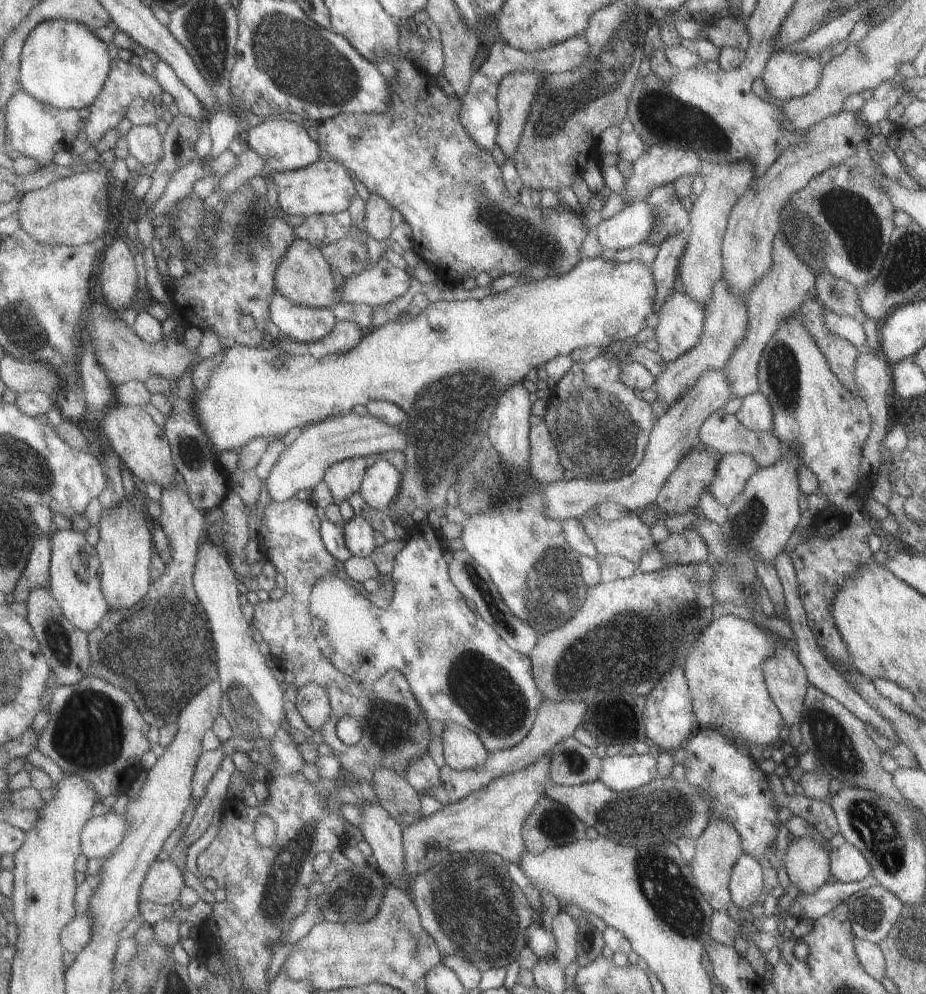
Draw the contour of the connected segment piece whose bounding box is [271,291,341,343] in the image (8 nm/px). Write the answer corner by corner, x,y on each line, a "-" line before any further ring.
280,291
273,296
271,306
272,320
283,330
286,337
292,337
296,342
314,342
329,335
335,326
341,321
336,318
334,308
314,308
292,303
291,300

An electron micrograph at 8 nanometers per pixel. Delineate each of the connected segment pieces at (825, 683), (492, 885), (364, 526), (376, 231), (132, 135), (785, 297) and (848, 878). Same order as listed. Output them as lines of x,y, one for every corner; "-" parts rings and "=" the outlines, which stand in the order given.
785,550
782,551
773,562
774,568
778,573
779,579
781,580
784,589
784,600
785,600
785,616
786,620
789,621
792,630
794,631
795,640
791,643
794,651
798,655
800,662
804,665
807,672
807,677
810,684
814,685
819,691
824,694
831,696
836,699
839,704
846,707
852,714
857,716
857,721
868,723
871,728
878,734
885,736
888,740
895,745
900,742
897,730
891,726
891,724
882,718
880,714
876,712
875,708
872,708
860,695
857,694
856,689
852,688
847,680
834,668
833,664
824,656
821,651
820,645
817,643
815,634
810,630
808,626
805,610
802,606
800,597
798,596
797,576
795,575
795,568
792,562
792,553
788,553
=
454,853
428,872
412,880
409,891
415,898
426,930
438,941
445,957
461,956
481,971
507,968
527,946
525,930
532,923
532,908
521,886
514,882
504,865
495,863
487,853
=
356,515
345,529
348,546
356,556
371,557
379,547
376,528
364,516
=
374,195
367,200
366,227
371,237
380,240
391,239
394,232
394,209
393,204
382,195
=
135,125
127,134
130,154
144,166
156,164
165,155
165,137
157,125
=
782,231
773,240
772,266
748,294
748,328
742,342
724,364
723,371
731,382
733,398
745,397
759,390
758,367
762,353
770,338
778,330
782,319
796,314
804,296
815,288
815,272
798,256
=
846,842
829,854
829,869
832,880
855,883
871,874
871,866
863,852

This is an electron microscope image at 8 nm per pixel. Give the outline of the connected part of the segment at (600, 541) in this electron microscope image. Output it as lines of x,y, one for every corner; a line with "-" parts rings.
639,512
628,513
609,521
598,513
580,519
586,534
592,539
599,557
618,555
637,563
655,546
651,528
640,518

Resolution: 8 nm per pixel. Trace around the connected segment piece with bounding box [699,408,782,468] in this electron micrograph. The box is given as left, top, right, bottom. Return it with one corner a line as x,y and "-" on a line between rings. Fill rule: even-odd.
725,409
713,412
699,428
700,444
709,446
721,453
746,453
756,459
760,467
770,466
781,457
781,442
772,433
748,430
735,414
729,414

